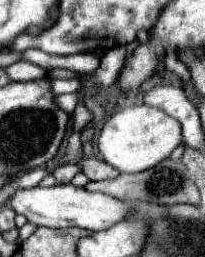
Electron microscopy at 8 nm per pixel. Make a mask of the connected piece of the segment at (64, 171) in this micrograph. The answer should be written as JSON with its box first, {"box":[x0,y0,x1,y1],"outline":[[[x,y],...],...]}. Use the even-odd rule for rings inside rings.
{"box":[53,164,81,184],"outline":[[[66,164],[58,166],[53,171],[53,176],[60,184],[70,183],[73,177],[81,172],[81,168],[78,165]]]}

